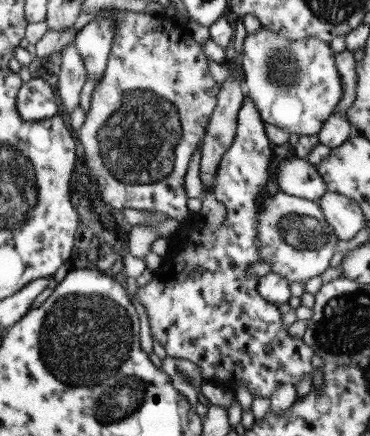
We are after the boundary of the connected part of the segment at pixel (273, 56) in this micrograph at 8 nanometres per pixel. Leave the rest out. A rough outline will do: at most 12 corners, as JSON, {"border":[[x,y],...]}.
{"border":[[266,26],[246,35],[246,96],[267,123],[317,136],[345,98],[329,44],[295,60]]}

